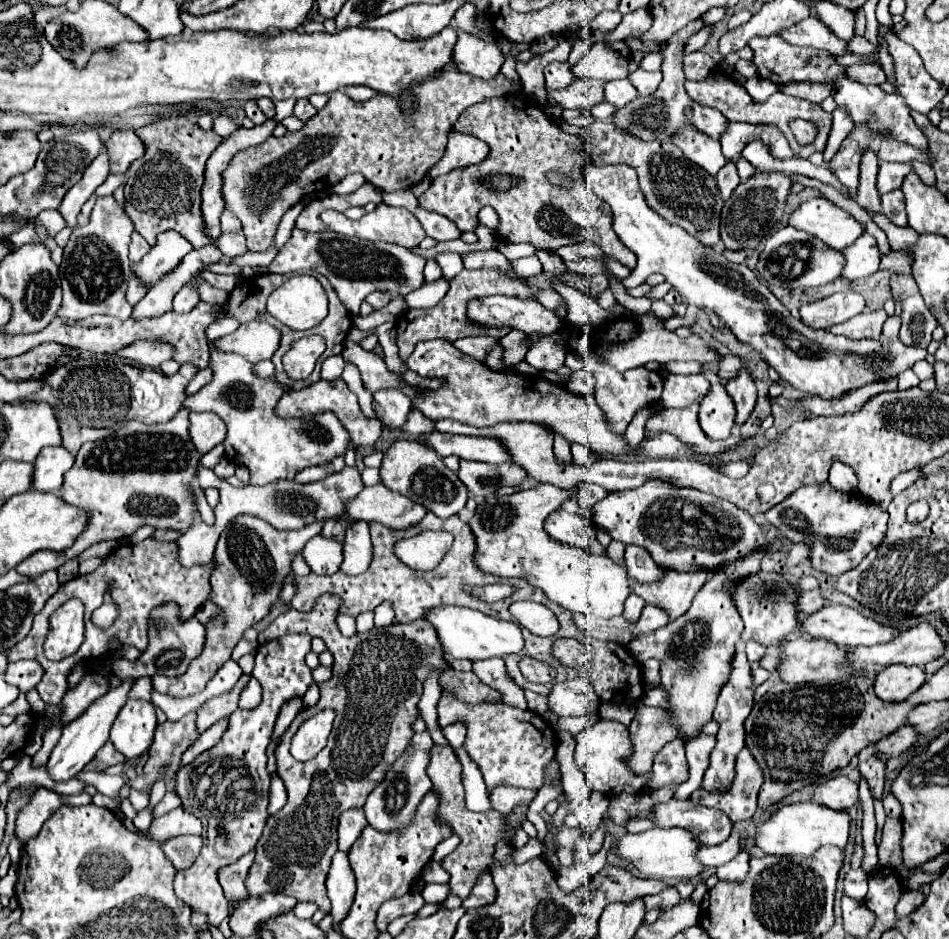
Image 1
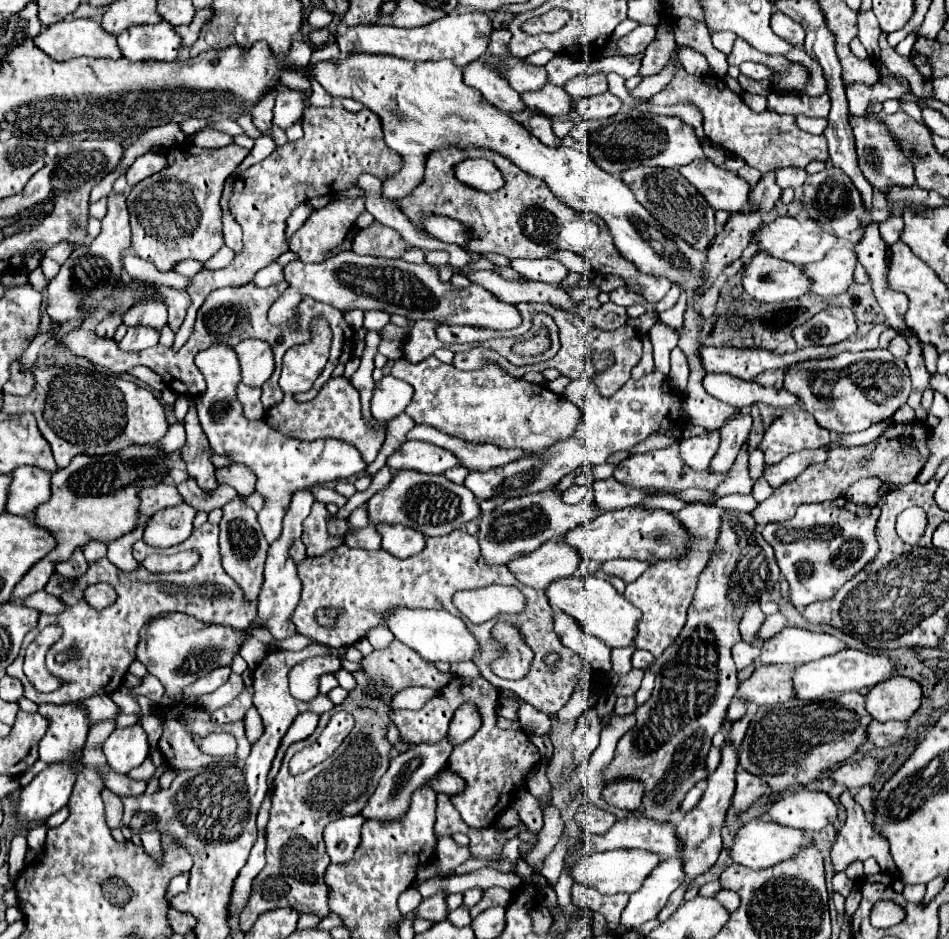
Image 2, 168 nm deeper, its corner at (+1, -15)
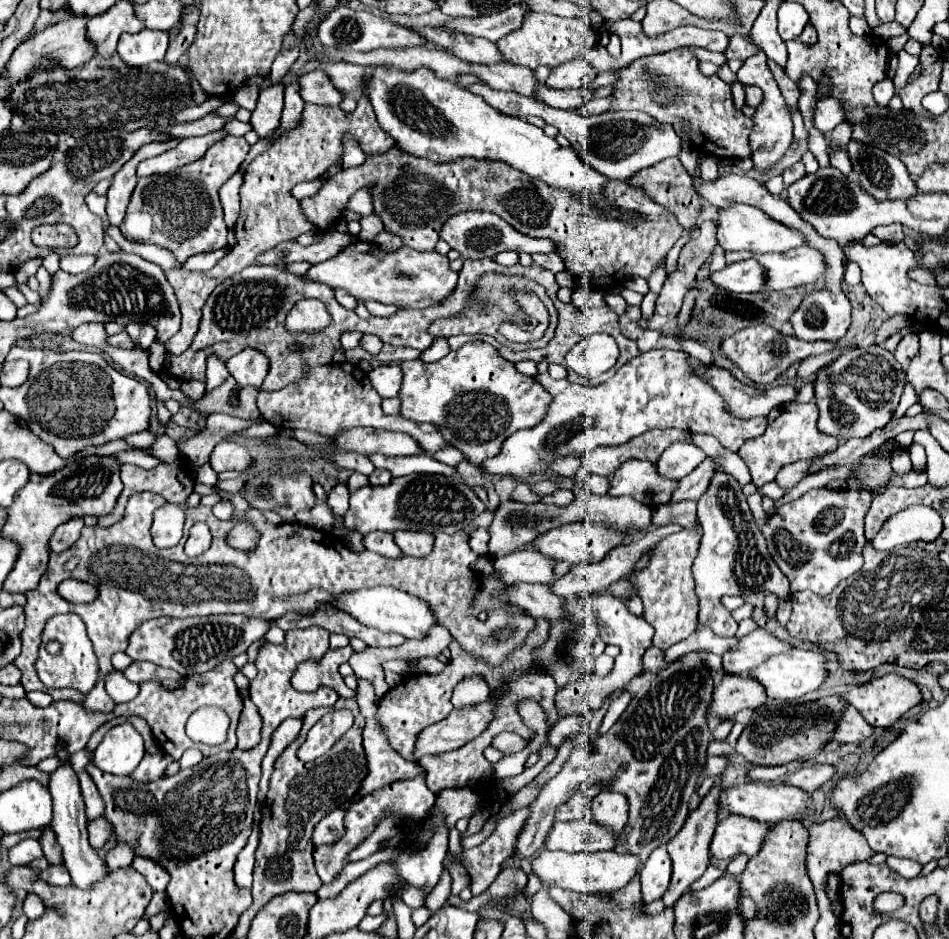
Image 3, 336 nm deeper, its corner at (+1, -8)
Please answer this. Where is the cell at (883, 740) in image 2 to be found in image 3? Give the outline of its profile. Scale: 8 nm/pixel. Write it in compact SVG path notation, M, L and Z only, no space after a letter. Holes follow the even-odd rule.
M854 707L846 709L846 715L838 727L840 729L834 735L834 741L840 741L840 743L862 743L864 739L874 735L874 727L868 725Z

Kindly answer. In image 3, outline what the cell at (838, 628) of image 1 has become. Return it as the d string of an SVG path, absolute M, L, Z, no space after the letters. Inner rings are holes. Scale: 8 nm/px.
M758 627L740 639L740 645L722 655L724 671L728 675L744 675L752 665L760 665L764 657L774 657L776 653L790 653L794 647L786 641L780 641L774 633Z

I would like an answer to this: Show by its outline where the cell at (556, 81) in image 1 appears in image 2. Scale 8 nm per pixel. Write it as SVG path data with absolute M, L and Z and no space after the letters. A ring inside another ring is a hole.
M486 54L482 58L484 66L488 68L496 68L498 74L516 90L516 92L530 92L536 88L542 88L548 82L548 74L544 68L532 66L520 58L508 56L494 56L494 54Z

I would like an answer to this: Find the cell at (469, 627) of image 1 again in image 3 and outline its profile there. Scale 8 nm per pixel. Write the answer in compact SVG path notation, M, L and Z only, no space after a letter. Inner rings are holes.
M374 587L374 589L360 589L348 595L340 595L338 609L350 613L360 623L368 627L376 627L390 633L400 633L406 639L424 639L426 633L438 625L432 609L428 609L426 601L420 601L420 597L412 597L410 593L404 593L400 589L388 589L388 587Z

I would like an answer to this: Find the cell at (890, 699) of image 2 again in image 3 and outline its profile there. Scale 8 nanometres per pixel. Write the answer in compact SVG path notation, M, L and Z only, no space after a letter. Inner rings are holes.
M896 673L872 679L872 681L864 683L864 685L858 685L858 687L852 687L848 693L844 693L844 697L850 701L852 707L856 707L862 713L862 717L872 727L880 727L880 729L890 727L906 711L910 711L912 707L916 707L916 705L922 703L922 693L920 693L918 685L912 683L912 681L908 681L902 675L896 675Z

